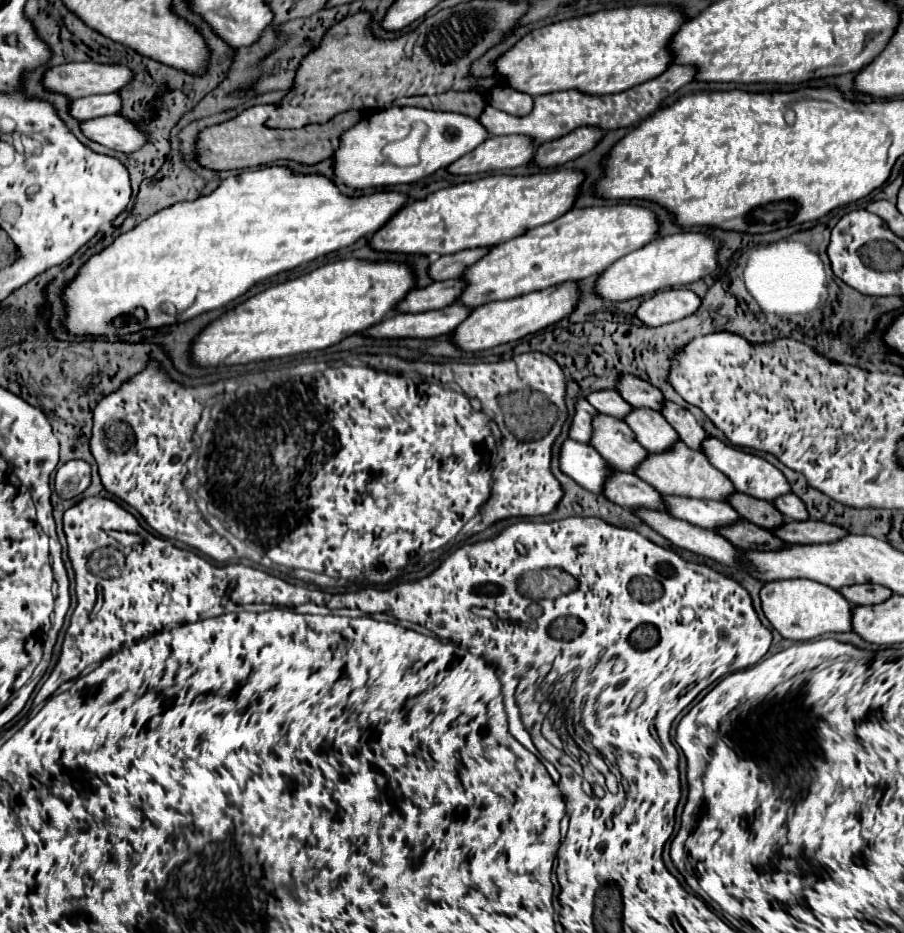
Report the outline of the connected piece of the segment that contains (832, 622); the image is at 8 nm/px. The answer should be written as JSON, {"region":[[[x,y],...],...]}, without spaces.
{"region":[[[786,579],[772,581],[760,589],[762,611],[770,625],[792,641],[810,641],[826,633],[850,631],[850,609],[852,605],[836,591],[810,579]]]}

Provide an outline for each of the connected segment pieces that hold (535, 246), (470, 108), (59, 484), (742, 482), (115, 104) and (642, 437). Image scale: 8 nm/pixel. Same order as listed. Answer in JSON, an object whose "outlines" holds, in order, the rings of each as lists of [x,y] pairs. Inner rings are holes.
{"outlines":[[[[634,203],[570,209],[556,221],[494,245],[482,259],[470,265],[462,273],[466,285],[460,295],[460,303],[468,309],[476,309],[490,301],[514,299],[566,281],[600,275],[616,259],[650,243],[656,233],[658,223],[654,221],[654,213]]],[[[446,91],[442,95],[434,97],[406,97],[398,99],[394,105],[416,105],[422,109],[432,109],[432,111],[452,111],[452,113],[462,113],[468,117],[478,117],[482,109],[486,107],[486,99],[480,93],[474,91]]],[[[68,461],[56,471],[54,489],[62,499],[72,499],[84,493],[90,485],[90,465],[86,461]]],[[[706,437],[706,441],[702,441],[702,453],[708,457],[708,461],[716,469],[720,469],[732,481],[734,489],[740,493],[748,493],[750,497],[764,499],[764,501],[774,501],[774,497],[790,493],[790,485],[788,485],[786,477],[774,465],[770,465],[766,459],[762,459],[758,455],[750,455],[746,451],[740,451],[740,449],[726,445],[724,441],[714,439],[714,437]],[[764,485],[768,485],[768,489],[764,489]]],[[[118,93],[90,95],[90,97],[82,97],[82,99],[72,99],[68,103],[68,113],[78,121],[86,121],[86,119],[102,117],[102,115],[112,115],[118,111],[120,111]]],[[[638,407],[632,409],[626,417],[624,423],[632,429],[636,441],[646,449],[646,451],[656,451],[662,453],[662,449],[670,449],[678,435],[670,427],[670,423],[660,415],[660,411]]]]}

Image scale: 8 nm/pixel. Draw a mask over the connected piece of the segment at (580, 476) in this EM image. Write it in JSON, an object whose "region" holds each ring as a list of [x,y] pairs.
{"region":[[[566,439],[560,447],[560,471],[574,479],[580,487],[602,493],[602,485],[608,477],[608,465],[598,451],[586,443]]]}

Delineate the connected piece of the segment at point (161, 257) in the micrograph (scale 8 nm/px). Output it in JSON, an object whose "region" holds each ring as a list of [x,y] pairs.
{"region":[[[286,167],[232,175],[212,193],[158,211],[128,233],[122,233],[110,247],[94,253],[60,293],[64,299],[62,325],[68,335],[112,341],[140,329],[158,329],[176,321],[188,321],[204,311],[225,307],[266,277],[372,235],[404,205],[406,197],[400,193],[372,193],[350,199],[330,179],[322,175],[294,175]]]}

